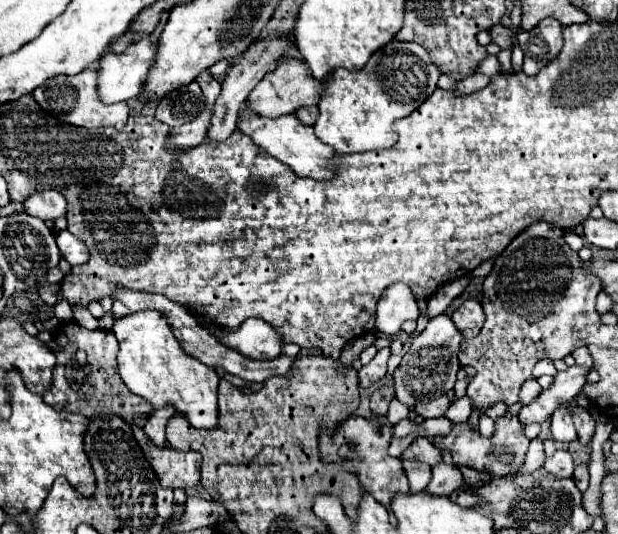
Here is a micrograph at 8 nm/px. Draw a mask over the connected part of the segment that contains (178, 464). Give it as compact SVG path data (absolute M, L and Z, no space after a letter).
M133 428L133 436L137 444L141 446L147 462L155 470L159 482L163 488L195 488L201 480L199 466L201 466L201 456L199 452L175 452L171 446L169 448L155 448L145 436L141 428Z

